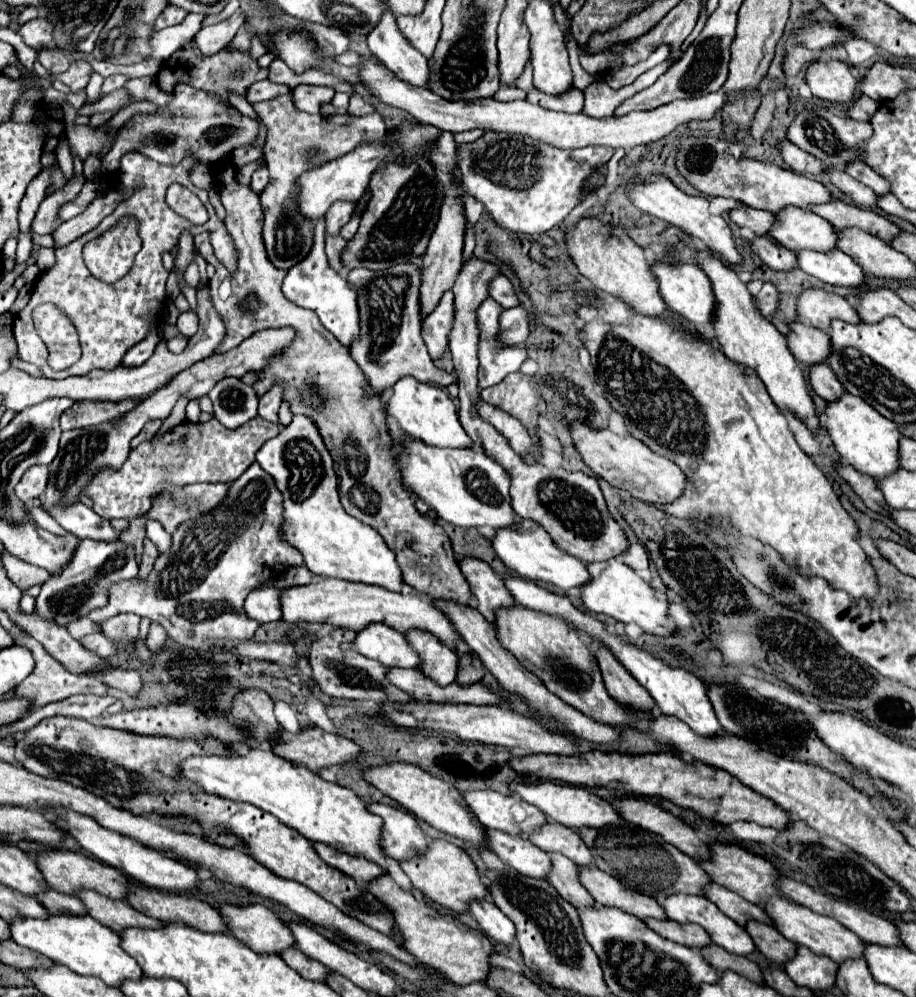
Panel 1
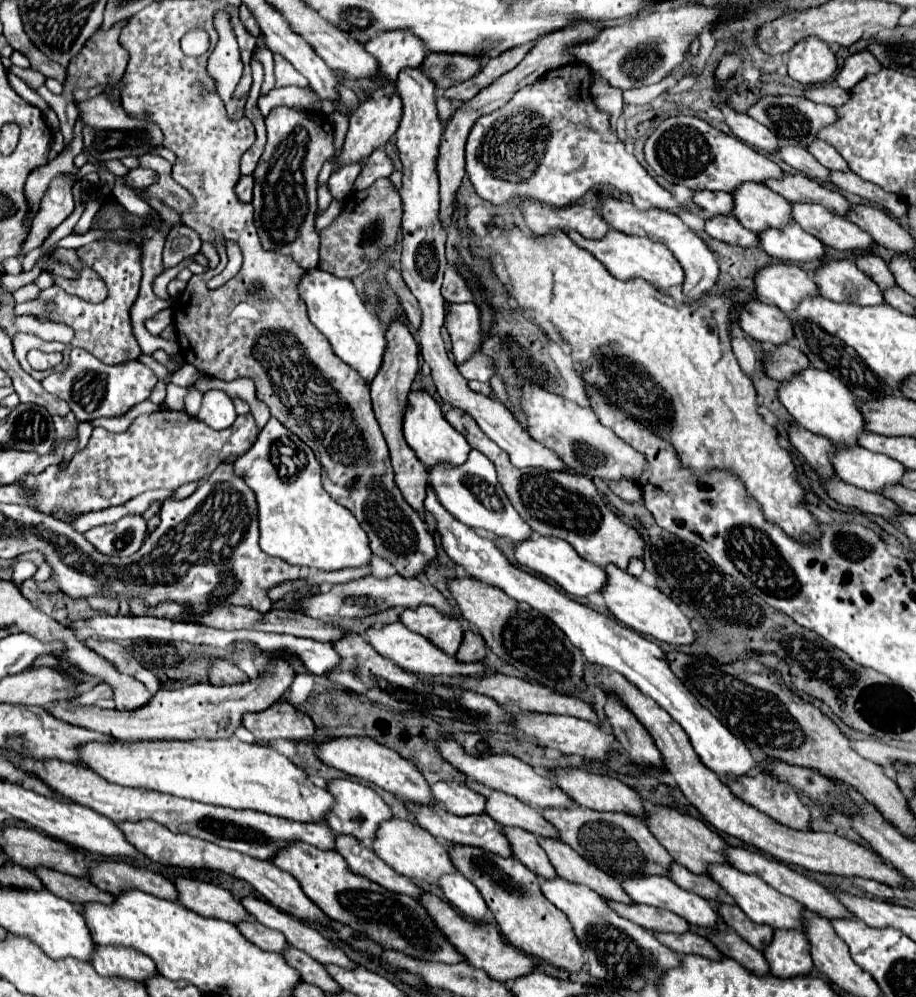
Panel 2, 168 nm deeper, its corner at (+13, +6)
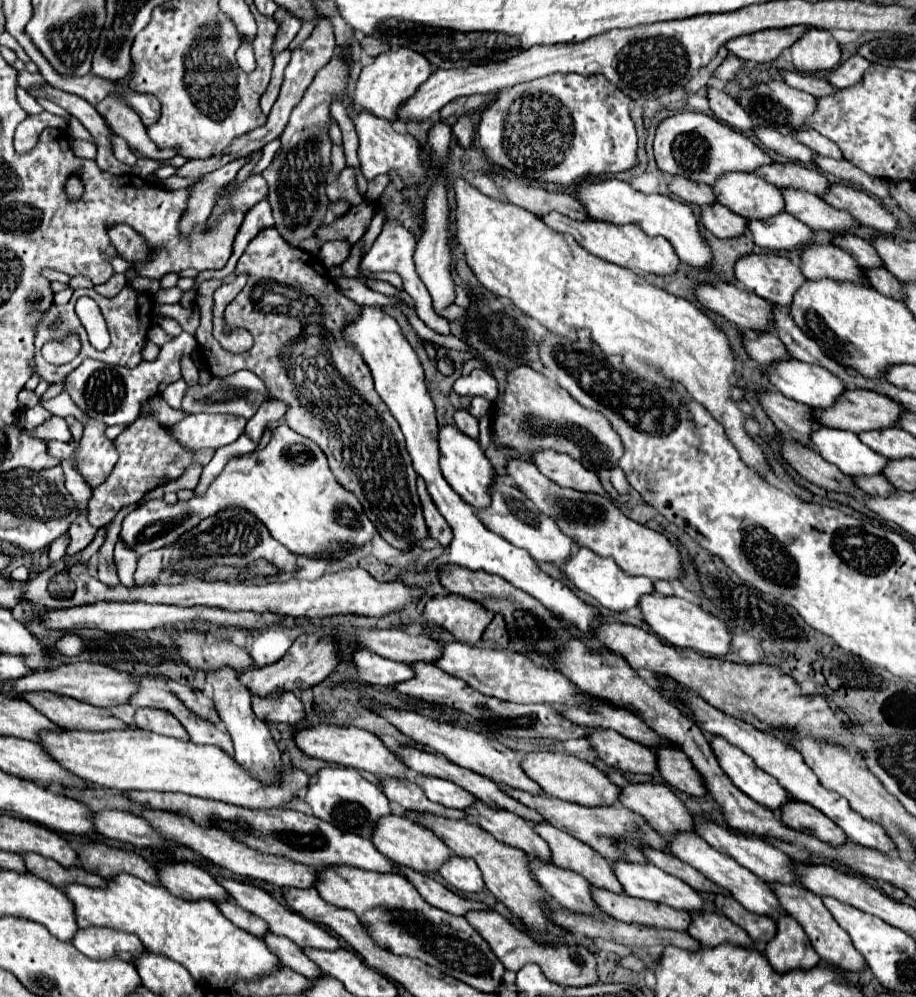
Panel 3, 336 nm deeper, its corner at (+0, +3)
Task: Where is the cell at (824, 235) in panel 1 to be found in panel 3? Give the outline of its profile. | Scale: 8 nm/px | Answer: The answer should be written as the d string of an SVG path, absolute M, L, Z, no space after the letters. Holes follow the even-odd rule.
M722 173L712 189L718 203L746 219L768 219L784 211L782 193L756 173Z

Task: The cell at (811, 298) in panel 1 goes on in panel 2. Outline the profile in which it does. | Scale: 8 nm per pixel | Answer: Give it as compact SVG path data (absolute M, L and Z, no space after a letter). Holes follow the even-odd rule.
M771 264L755 276L757 296L783 312L793 312L805 298L819 296L813 278L795 264Z

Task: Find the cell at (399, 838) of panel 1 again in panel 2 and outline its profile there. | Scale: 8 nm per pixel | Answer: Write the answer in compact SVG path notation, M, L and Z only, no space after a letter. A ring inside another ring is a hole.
M333 780L329 786L331 794L335 794L335 814L331 814L331 818L327 818L327 824L337 832L337 834L349 834L355 836L359 842L363 840L375 840L377 828L381 822L391 820L393 812L391 808L383 802L383 798L373 792L369 786L361 784L361 782L353 782L353 780Z

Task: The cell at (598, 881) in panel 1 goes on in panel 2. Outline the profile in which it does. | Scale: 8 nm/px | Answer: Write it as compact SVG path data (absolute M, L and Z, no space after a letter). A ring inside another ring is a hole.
M539 840L539 844L543 846L543 850L547 852L551 864L555 866L557 874L563 880L567 878L567 882L585 884L591 890L595 890L597 894L601 894L603 898L613 900L613 902L621 902L621 904L631 904L633 902L629 898L629 894L623 890L623 886L613 876L605 874L597 866L589 864L587 860L583 860L565 842L559 842L559 840Z

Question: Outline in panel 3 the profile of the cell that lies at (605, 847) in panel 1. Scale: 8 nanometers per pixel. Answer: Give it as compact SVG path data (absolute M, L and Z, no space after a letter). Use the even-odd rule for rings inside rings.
M506 783L498 785L504 793L508 793L510 797L514 797L516 801L520 801L522 805L536 809L548 823L552 823L554 827L570 833L572 837L588 843L592 849L596 849L604 859L614 861L630 861L630 863L646 863L644 853L640 847L650 845L656 849L666 849L666 841L636 813L632 813L626 807L582 807L578 803L570 803L570 801L562 801L556 797L548 797L548 795L532 795L514 787L508 787Z

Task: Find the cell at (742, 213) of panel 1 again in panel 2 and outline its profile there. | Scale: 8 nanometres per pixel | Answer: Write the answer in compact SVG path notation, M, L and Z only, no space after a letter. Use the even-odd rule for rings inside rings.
M697 190L693 194L693 202L701 206L703 210L709 212L709 216L719 216L719 214L733 214L735 200L731 194L723 192L707 192L707 190Z

